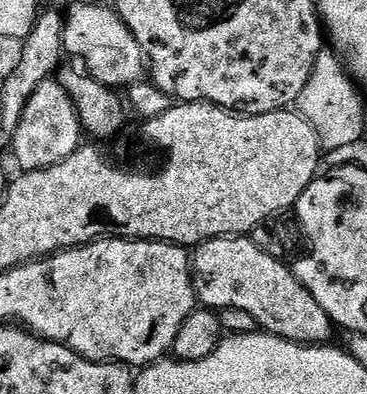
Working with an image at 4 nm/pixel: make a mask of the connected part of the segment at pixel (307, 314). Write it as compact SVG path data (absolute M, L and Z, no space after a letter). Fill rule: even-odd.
M251 238L210 239L207 243L199 244L199 251L201 263L200 267L198 263L198 299L205 308L223 309L237 302L236 295L232 292L232 267L228 264L232 259L240 274L238 306L250 313L265 332L301 345L324 345L331 340L328 338L334 332L332 318L326 313L326 309L322 309L322 305L318 305L318 301L314 301L314 297L310 297L305 287L301 287L299 279L289 278L289 295L285 299L280 299L277 303L263 303L264 295L272 291L272 283L276 287L282 286L290 271L289 268L288 271L284 268L285 264L281 260L262 253L262 249L253 245Z

